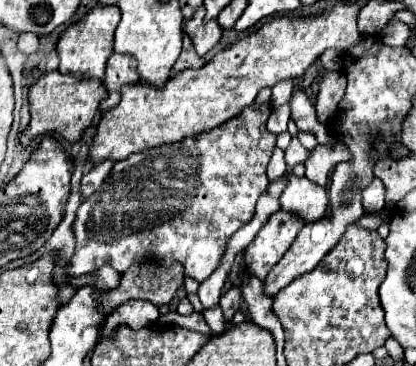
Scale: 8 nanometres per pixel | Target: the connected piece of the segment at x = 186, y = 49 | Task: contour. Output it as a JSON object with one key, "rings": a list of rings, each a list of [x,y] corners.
{"rings":[[[183,39],[183,51],[181,51],[177,63],[173,65],[173,73],[179,73],[183,69],[199,69],[203,65],[205,65],[205,61],[195,53],[191,39]]]}

